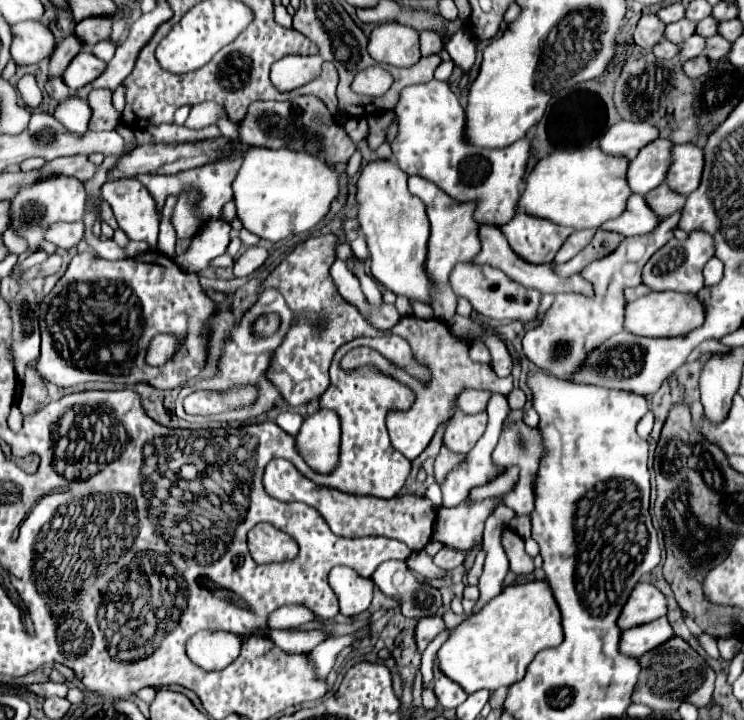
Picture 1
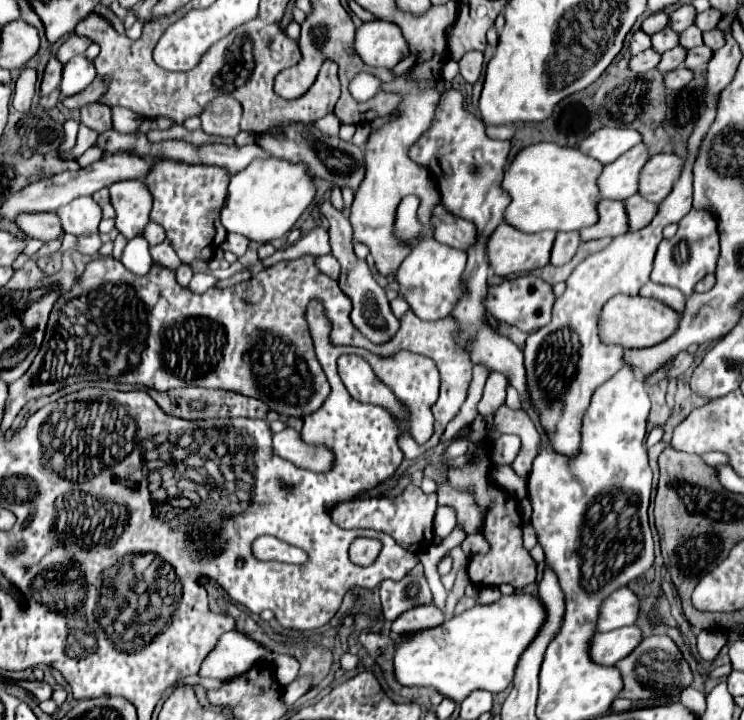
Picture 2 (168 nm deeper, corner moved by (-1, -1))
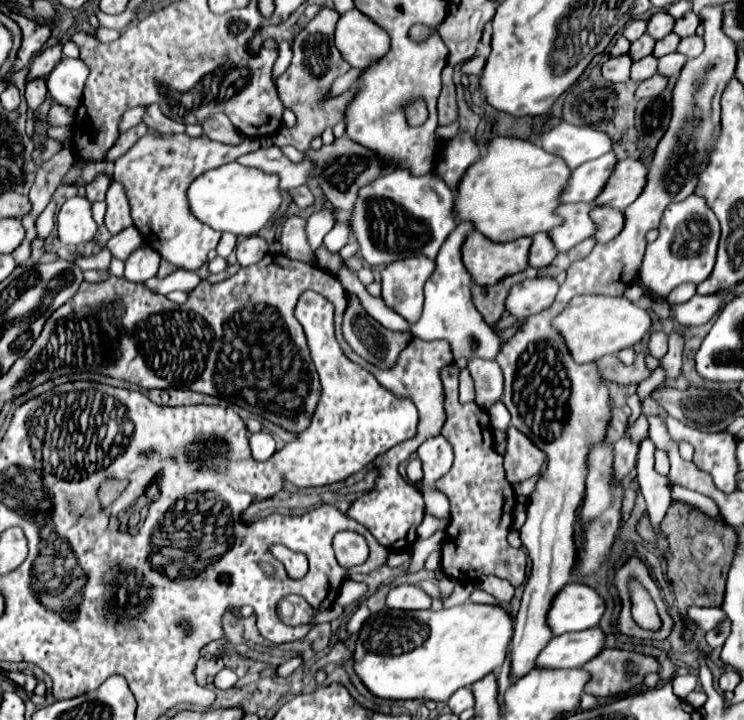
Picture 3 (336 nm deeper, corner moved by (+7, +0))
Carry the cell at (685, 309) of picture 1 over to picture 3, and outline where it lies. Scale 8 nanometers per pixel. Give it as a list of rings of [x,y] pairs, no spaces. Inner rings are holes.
[[[575,296],[565,310],[555,316],[553,328],[563,338],[571,358],[577,364],[587,364],[601,356],[617,354],[623,348],[635,346],[649,334],[651,316],[645,308],[625,300],[623,296]]]

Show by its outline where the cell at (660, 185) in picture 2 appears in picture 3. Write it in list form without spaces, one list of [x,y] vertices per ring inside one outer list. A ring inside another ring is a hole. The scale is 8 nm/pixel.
[[[627,158],[615,164],[613,174],[609,176],[607,184],[595,198],[593,206],[611,206],[617,210],[627,208],[639,192],[643,192],[643,184],[647,180],[647,168],[641,160]]]

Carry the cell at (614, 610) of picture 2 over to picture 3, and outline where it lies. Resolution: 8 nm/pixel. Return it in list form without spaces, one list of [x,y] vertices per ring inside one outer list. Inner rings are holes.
[[[569,582],[555,594],[551,602],[547,612],[547,626],[555,636],[565,632],[579,632],[597,626],[603,612],[603,598],[593,588]]]

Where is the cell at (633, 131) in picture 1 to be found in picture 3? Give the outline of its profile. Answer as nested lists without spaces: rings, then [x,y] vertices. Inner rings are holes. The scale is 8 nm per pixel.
[[[561,122],[541,134],[541,148],[565,160],[573,170],[579,164],[611,152],[611,138],[591,126]]]

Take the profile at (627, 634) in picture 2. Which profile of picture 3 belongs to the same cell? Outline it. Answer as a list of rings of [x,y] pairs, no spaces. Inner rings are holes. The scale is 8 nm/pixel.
[[[599,628],[553,636],[551,642],[539,652],[535,668],[581,668],[587,660],[595,658],[599,650],[603,650],[603,644],[605,634]]]

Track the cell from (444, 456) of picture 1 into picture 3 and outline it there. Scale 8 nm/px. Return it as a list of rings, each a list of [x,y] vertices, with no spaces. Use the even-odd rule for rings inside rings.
[[[425,514],[421,526],[417,528],[417,536],[419,536],[419,538],[429,538],[429,536],[432,536],[436,531],[445,531],[449,522],[449,518],[439,519]]]

